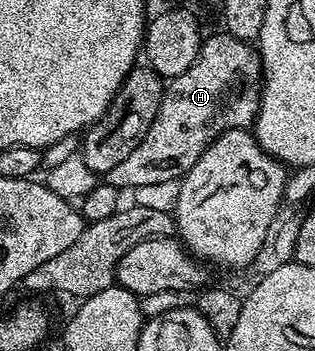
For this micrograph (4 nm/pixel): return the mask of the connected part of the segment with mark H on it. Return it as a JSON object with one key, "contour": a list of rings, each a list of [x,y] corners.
{"contour":[[[219,31],[215,37],[207,36],[202,42],[202,51],[184,71],[184,75],[173,78],[165,86],[160,111],[156,111],[156,119],[152,119],[152,127],[148,127],[148,135],[124,159],[124,163],[112,167],[108,175],[111,182],[116,183],[122,191],[133,191],[140,187],[148,187],[148,183],[168,183],[185,177],[186,172],[193,167],[196,159],[204,155],[204,151],[214,138],[219,137],[229,129],[249,130],[254,118],[258,115],[258,103],[262,96],[262,59],[257,48],[249,41],[241,41],[225,31]]]}

